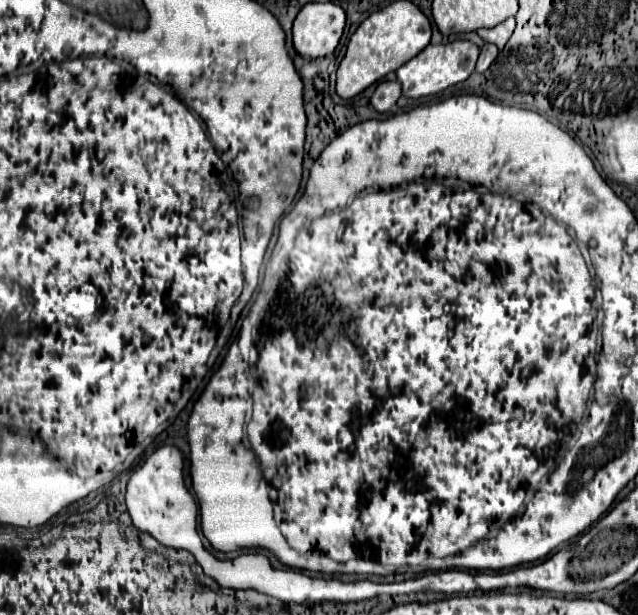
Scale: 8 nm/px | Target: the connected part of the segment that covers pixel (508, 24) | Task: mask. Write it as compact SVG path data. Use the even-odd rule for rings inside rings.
M509 17L509 19L505 19L503 23L499 23L497 27L491 27L491 29L477 29L477 35L479 35L483 41L493 43L493 45L497 45L499 49L503 49L505 43L509 41L513 29L515 29L515 19Z

